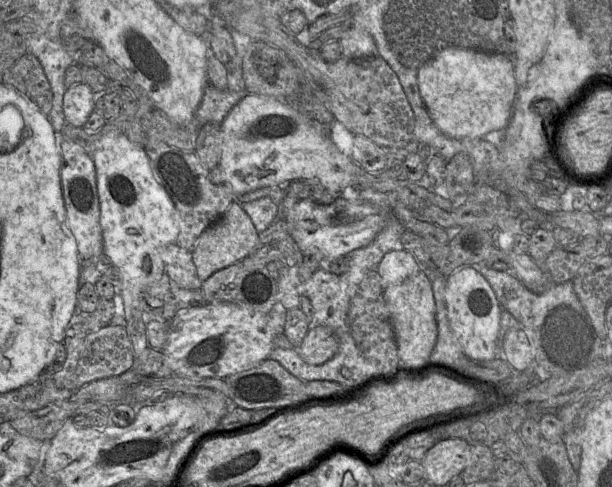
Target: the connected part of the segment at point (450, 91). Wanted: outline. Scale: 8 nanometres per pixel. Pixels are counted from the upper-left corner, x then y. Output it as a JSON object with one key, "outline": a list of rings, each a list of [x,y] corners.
{"outline":[[[450,47],[436,53],[417,75],[422,100],[435,125],[448,137],[483,138],[489,132],[507,128],[518,92],[512,58]]]}

